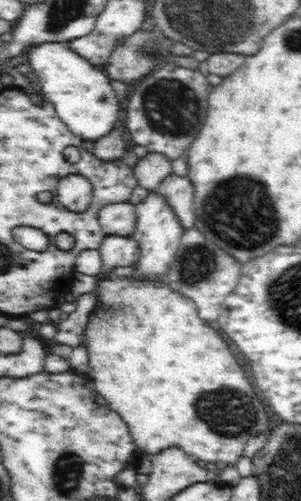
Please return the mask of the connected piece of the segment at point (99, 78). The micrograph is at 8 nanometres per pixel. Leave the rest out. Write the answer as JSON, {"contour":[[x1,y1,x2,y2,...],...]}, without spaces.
{"contour":[[65,42,36,44,28,51,27,60,38,83,41,83,40,92,44,101,54,105,58,117,68,124,74,134,84,137,89,144,112,131,118,121,119,101,109,77,104,75,101,67,90,64]]}

